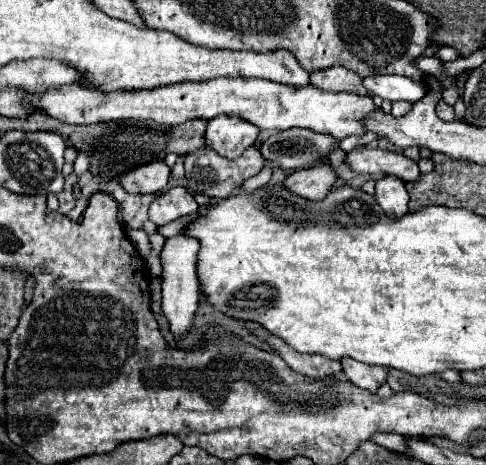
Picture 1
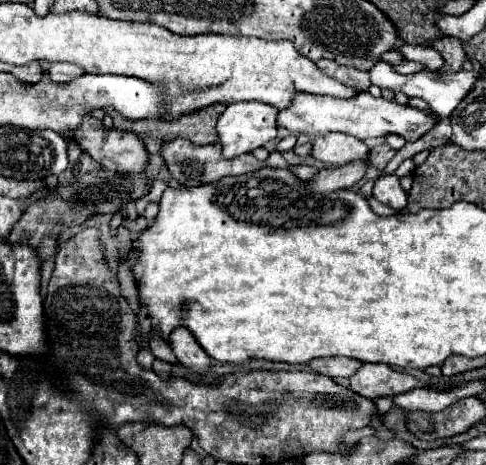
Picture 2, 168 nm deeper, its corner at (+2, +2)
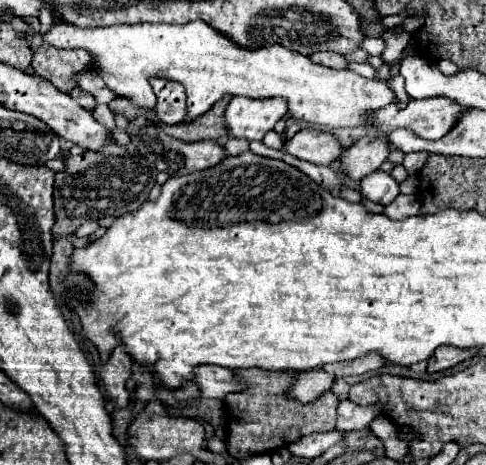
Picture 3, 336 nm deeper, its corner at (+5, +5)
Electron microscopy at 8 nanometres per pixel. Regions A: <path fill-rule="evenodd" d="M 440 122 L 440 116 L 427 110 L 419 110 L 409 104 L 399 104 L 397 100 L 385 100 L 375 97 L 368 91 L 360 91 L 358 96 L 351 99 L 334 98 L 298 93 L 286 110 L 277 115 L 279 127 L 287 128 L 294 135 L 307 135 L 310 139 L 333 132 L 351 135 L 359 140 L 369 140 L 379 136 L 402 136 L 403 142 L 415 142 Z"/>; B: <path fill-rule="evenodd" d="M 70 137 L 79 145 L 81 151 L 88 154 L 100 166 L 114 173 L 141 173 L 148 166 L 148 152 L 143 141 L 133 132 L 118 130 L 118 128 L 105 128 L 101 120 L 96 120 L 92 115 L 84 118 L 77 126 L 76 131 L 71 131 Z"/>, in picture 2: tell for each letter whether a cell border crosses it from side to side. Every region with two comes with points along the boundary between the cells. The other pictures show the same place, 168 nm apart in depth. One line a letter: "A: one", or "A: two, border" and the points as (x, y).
A: one
B: one

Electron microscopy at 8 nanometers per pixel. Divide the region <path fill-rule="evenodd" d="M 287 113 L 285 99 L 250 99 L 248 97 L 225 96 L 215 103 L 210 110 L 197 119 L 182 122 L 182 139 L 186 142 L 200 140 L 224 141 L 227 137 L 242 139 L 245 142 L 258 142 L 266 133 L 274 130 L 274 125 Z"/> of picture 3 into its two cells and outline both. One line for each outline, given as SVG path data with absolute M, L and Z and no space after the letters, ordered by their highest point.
M225 96L215 103L210 110L197 119L182 122L182 139L186 142L200 140L224 141L227 128L223 118L230 97Z
M230 97L224 111L227 136L245 142L258 142L266 133L274 130L274 125L287 113L285 99L250 99Z

